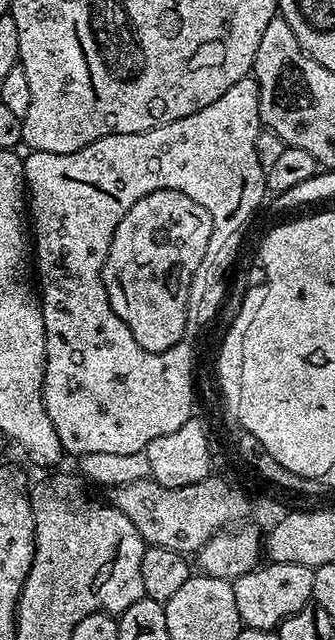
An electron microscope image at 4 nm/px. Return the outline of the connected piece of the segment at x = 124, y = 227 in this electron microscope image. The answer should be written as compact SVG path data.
M156 190L140 198L140 202L120 218L102 267L104 300L109 311L111 308L122 319L119 320L121 327L132 330L132 338L136 338L144 350L163 352L183 343L187 335L188 286L192 286L192 274L196 274L196 266L200 266L204 250L208 250L213 229L212 214L180 190Z

